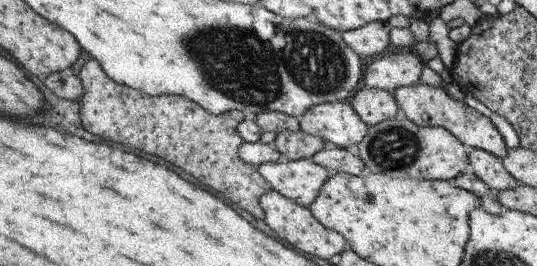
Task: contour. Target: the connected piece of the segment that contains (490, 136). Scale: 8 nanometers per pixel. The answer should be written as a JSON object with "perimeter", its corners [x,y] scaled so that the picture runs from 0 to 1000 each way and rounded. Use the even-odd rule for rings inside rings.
{"perimeter":[[[778,308],[775,316],[739,331],[732,346],[739,395],[756,429],[756,444],[773,470],[784,477],[827,477],[840,496],[870,560],[898,560],[937,598],[944,583],[942,541],[912,455],[911,440],[898,432],[864,380],[853,380],[838,365],[819,331]]]}

